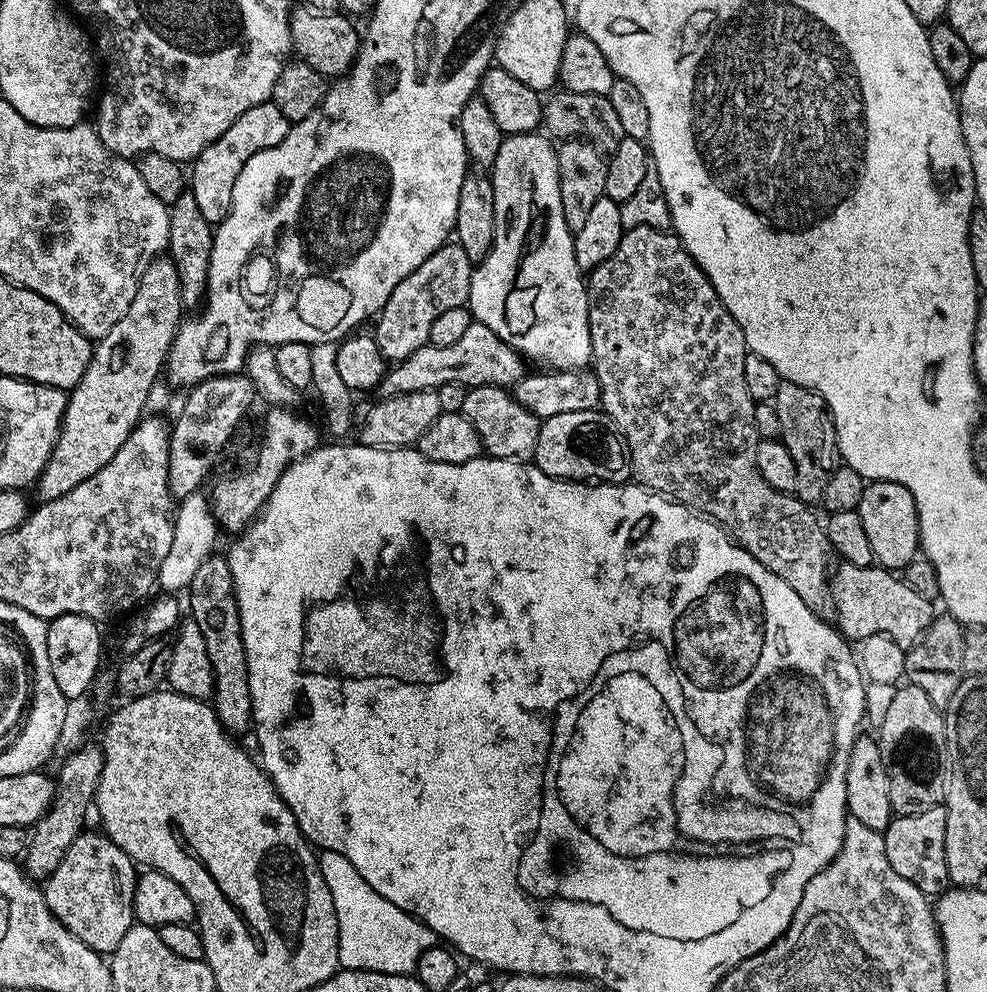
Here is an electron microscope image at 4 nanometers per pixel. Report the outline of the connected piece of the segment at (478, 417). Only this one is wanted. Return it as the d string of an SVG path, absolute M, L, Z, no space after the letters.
M483 384L469 388L466 402L462 402L464 417L478 430L480 447L491 459L528 462L536 455L541 417L535 416L526 406L516 401L507 387L498 384Z

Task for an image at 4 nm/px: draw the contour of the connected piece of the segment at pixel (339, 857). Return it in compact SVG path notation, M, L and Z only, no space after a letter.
M321 851L318 856L320 873L334 898L334 914L338 918L338 958L340 968L350 972L381 972L406 976L415 973L418 958L426 950L437 947L438 937L430 926L404 912L394 902L382 898L350 866L350 858L337 852Z

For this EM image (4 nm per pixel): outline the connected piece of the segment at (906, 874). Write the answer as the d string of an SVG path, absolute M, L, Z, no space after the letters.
M943 804L934 806L930 810L922 810L922 814L906 814L905 816L893 815L892 821L888 823L888 829L884 831L884 841L886 842L886 858L890 858L890 866L894 866L897 874L902 874L902 878L906 878L906 882L914 882L914 886L918 886L918 890L922 890L925 896L929 898L939 897L940 893L948 891L950 881L948 871L946 870L946 810Z

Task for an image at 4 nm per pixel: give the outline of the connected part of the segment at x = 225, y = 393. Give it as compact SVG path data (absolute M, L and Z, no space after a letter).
M244 374L211 376L209 380L203 380L201 384L191 385L187 389L182 412L178 413L170 424L168 485L173 501L182 501L191 492L199 492L205 487L206 481L213 475L212 467L219 462L228 439L247 414L252 400L256 399L257 394Z

